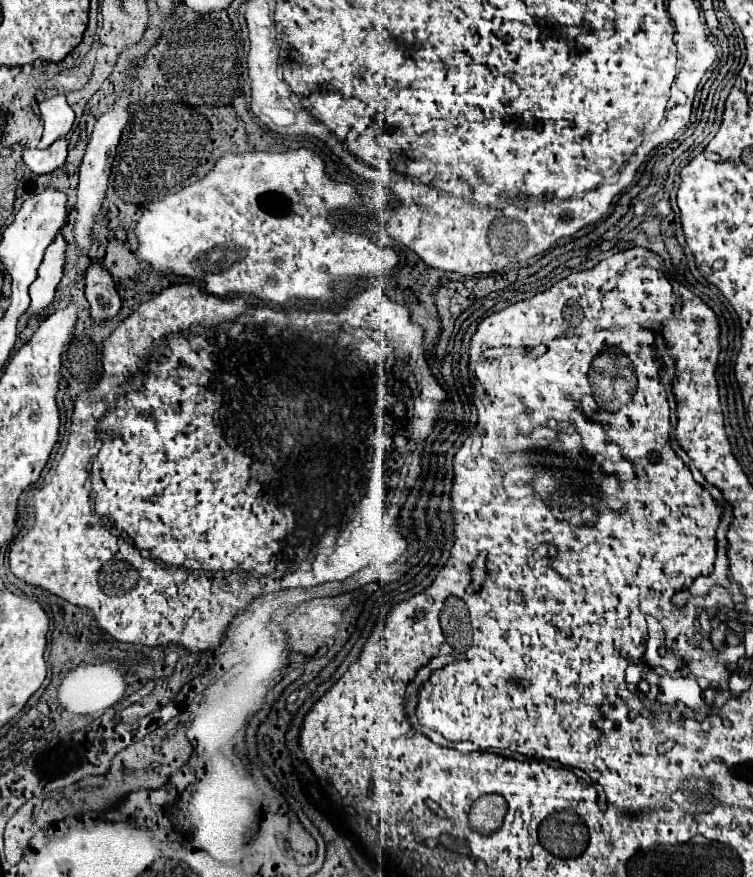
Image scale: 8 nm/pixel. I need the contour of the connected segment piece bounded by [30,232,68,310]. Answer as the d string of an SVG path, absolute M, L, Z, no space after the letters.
M58 232L54 242L50 242L50 246L46 248L44 260L42 260L42 264L38 268L38 278L30 286L30 298L32 298L30 308L32 310L42 310L52 302L56 286L64 276L66 246L68 244L66 244L62 232Z

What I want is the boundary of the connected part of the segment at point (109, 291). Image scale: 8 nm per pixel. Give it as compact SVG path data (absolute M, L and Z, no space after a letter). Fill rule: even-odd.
M92 262L86 268L86 298L96 322L112 318L120 310L120 296L114 278L100 262Z

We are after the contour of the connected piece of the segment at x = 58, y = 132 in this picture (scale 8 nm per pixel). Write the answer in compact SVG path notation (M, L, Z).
M62 94L40 102L40 116L44 120L44 134L38 148L48 148L54 140L64 138L74 122L74 110Z

